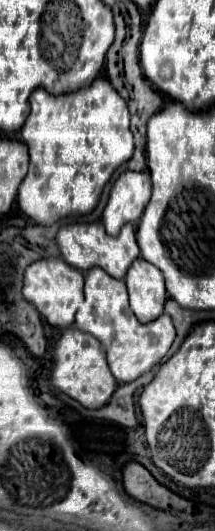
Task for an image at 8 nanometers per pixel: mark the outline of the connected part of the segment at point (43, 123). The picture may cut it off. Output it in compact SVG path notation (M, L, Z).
M99 77L89 87L59 97L37 89L29 97L29 105L31 113L21 137L29 147L31 163L19 187L19 209L37 225L53 225L67 215L91 213L113 171L133 155L127 103L107 79Z

